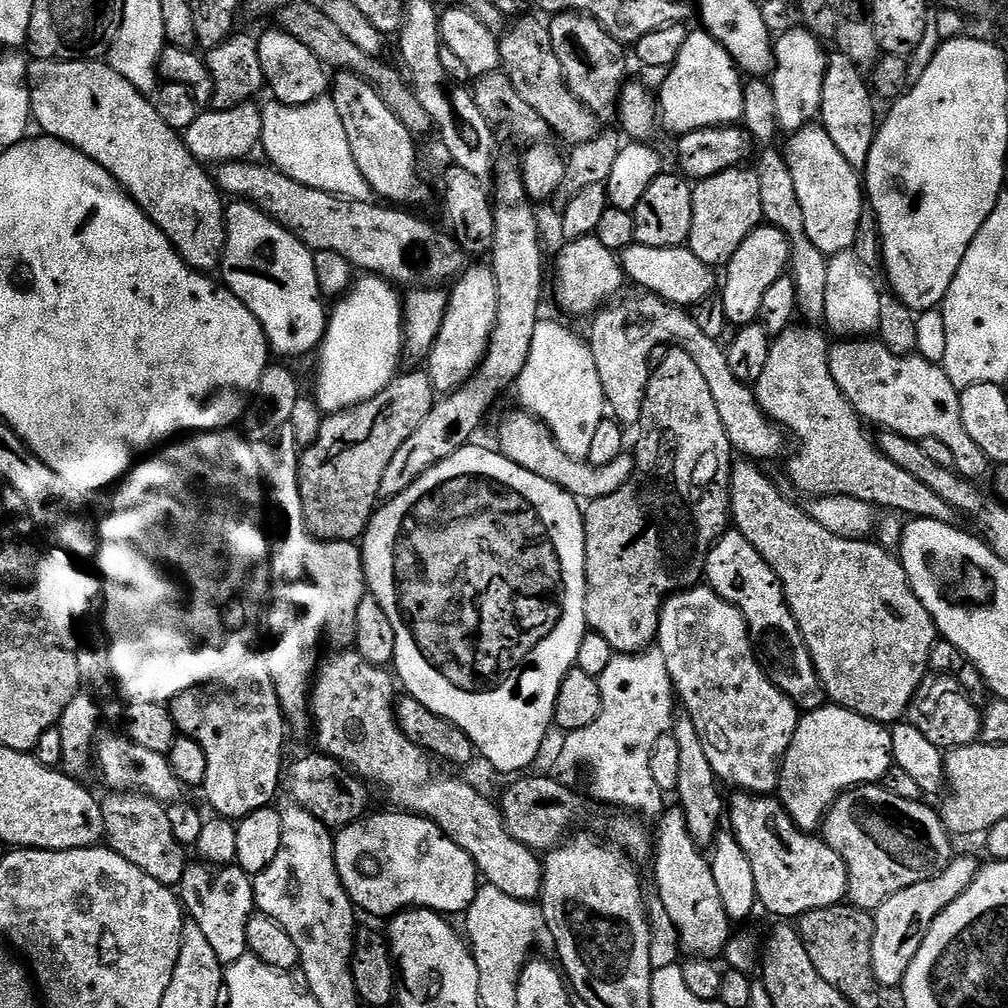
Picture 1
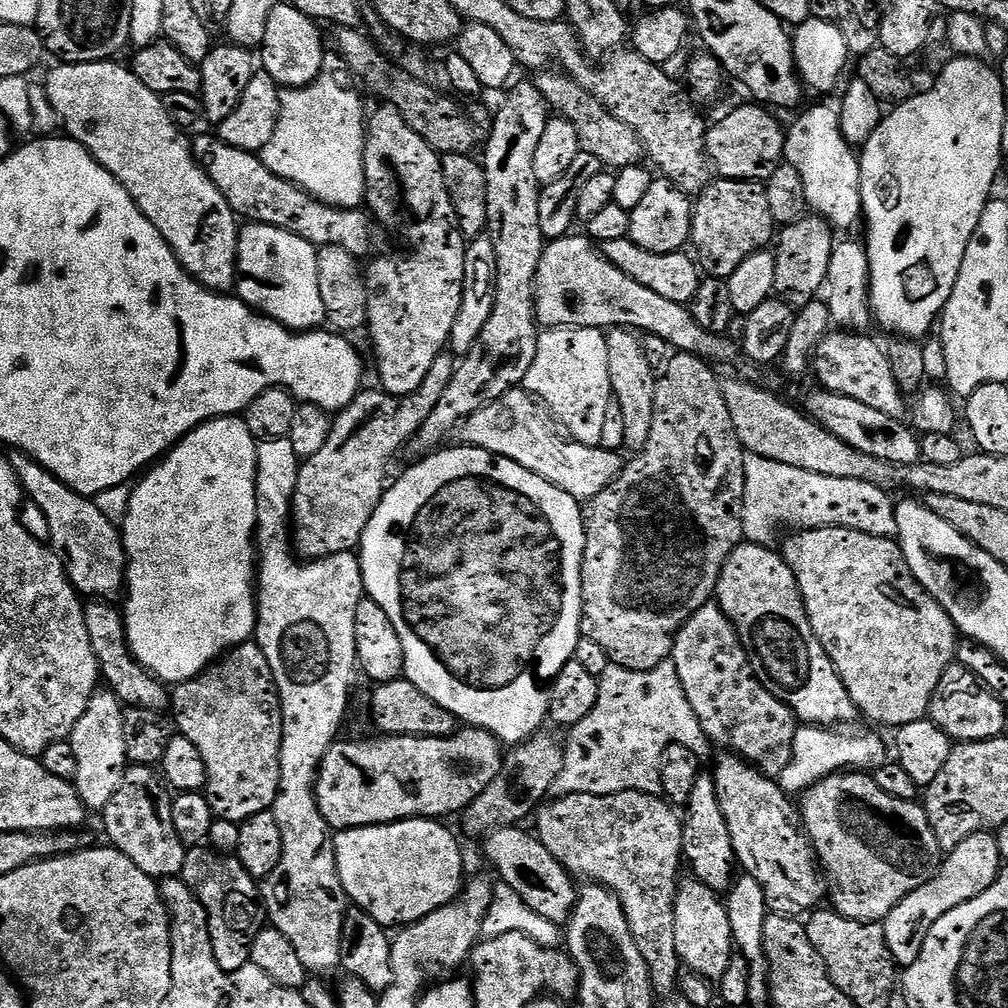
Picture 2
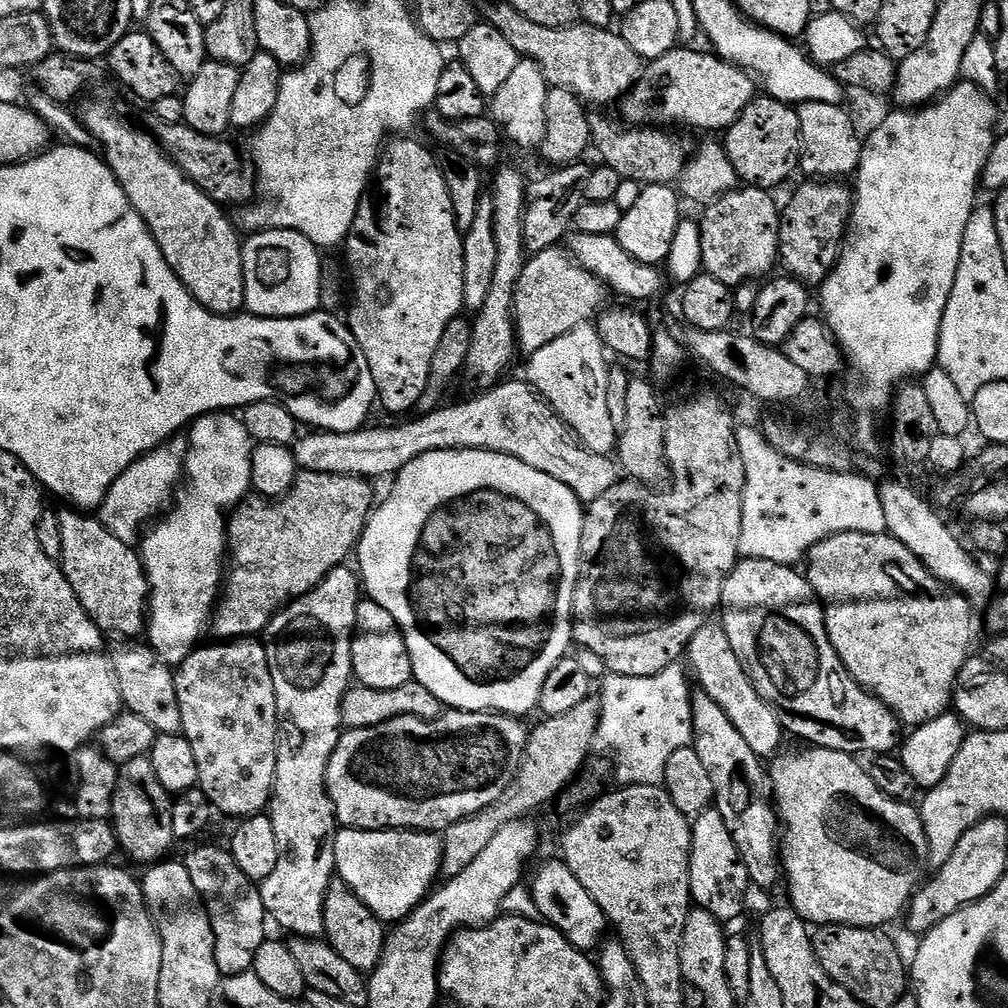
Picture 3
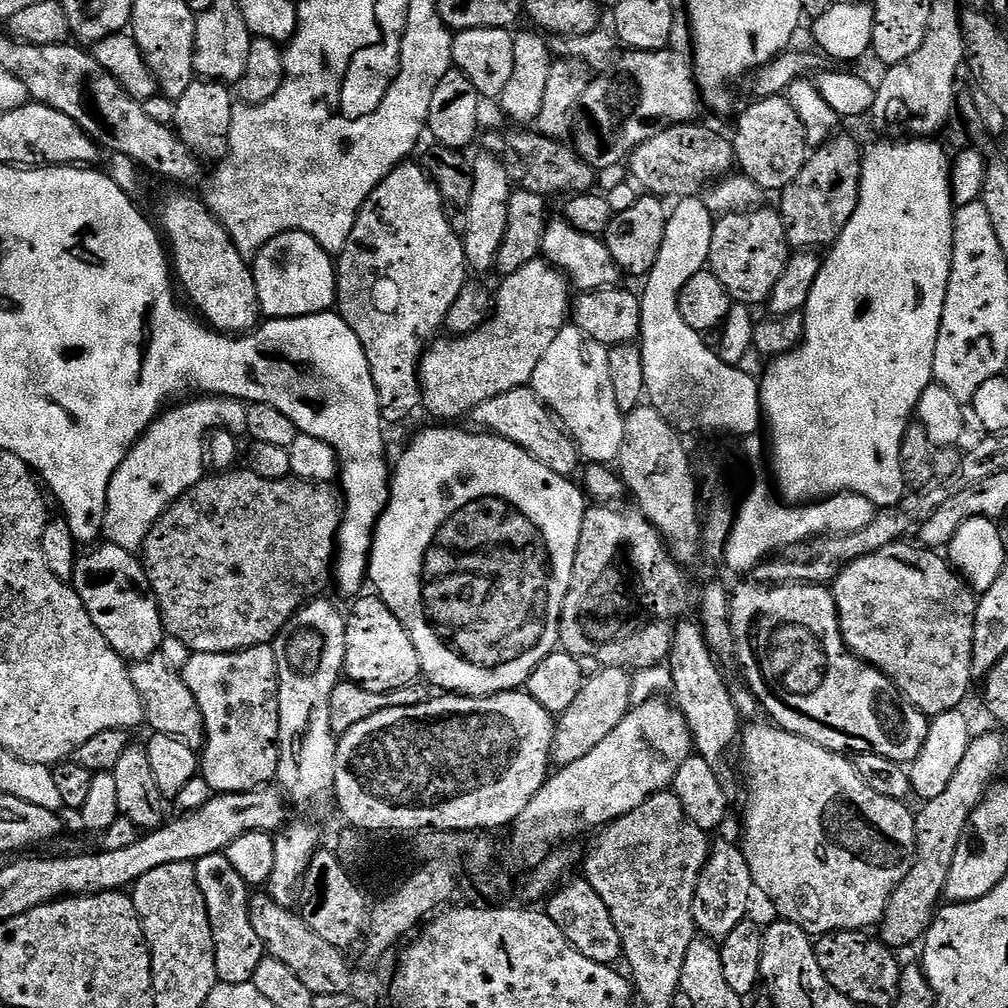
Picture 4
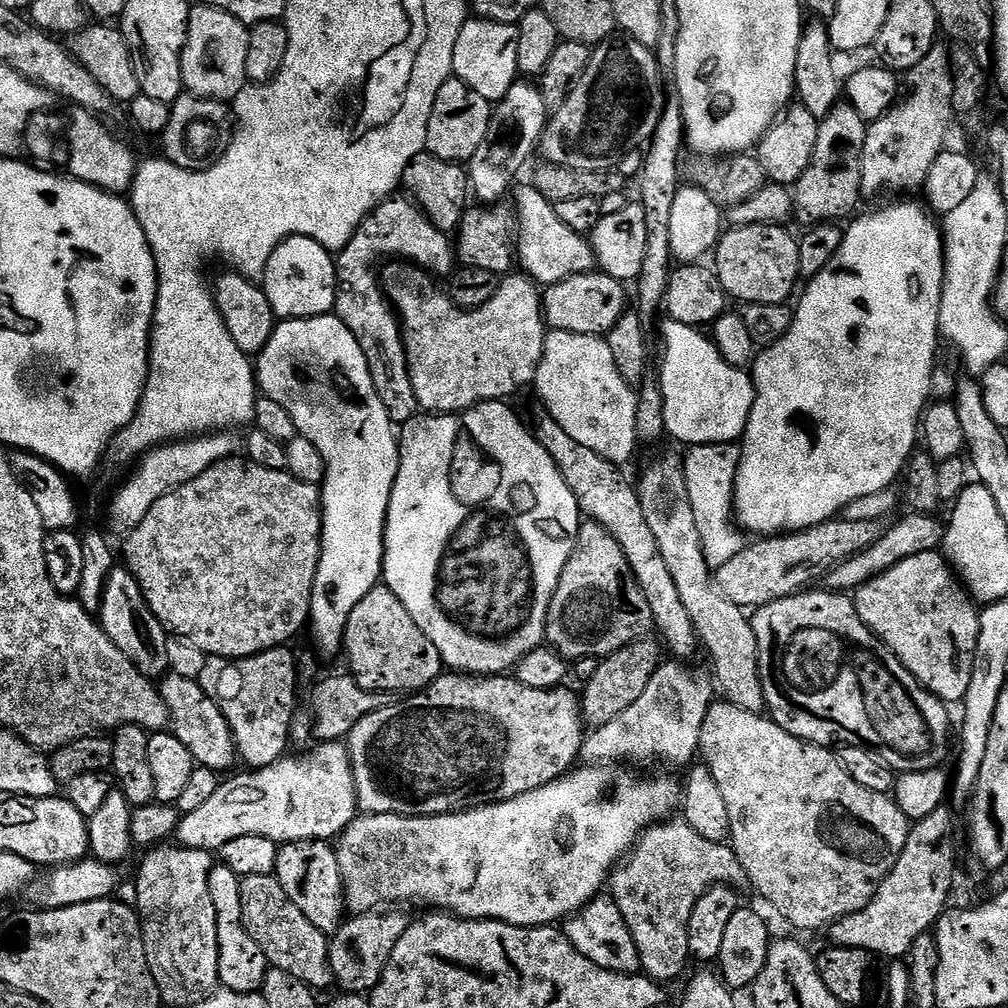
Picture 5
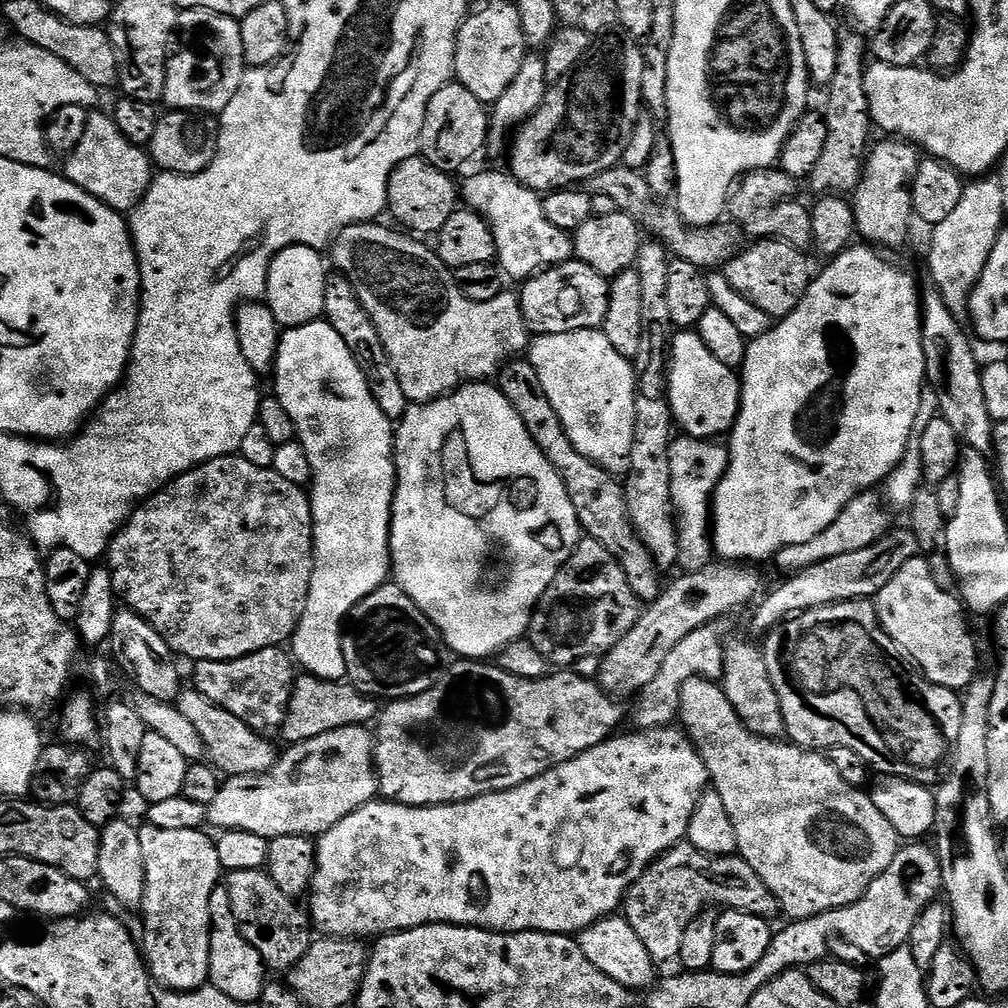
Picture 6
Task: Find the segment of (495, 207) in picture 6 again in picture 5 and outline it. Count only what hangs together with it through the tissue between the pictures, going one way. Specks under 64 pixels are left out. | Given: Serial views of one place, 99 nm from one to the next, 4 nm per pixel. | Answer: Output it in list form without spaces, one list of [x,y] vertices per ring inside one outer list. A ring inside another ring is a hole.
[[[527,186],[528,188],[517,187],[516,201],[514,207],[516,210],[516,260],[522,267],[523,275],[536,281],[537,285],[547,286],[549,284],[557,284],[571,276],[578,274],[586,274],[596,268],[596,255],[592,249],[589,237],[583,232],[575,232],[570,230],[570,226],[564,225],[556,213],[556,205],[551,204],[546,198],[542,198],[542,194],[536,187]]]

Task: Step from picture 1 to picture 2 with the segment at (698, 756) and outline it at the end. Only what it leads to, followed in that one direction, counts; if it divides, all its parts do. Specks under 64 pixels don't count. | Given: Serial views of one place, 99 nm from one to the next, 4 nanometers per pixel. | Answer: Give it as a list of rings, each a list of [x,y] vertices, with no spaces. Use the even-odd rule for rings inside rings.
[[[702,774],[696,780],[694,794],[690,794],[682,816],[682,846],[686,868],[691,879],[702,882],[717,894],[727,893],[738,872],[738,861],[734,842],[730,842],[730,830],[726,826],[726,818],[722,818],[722,806],[718,806],[718,790],[714,786],[711,775]]]

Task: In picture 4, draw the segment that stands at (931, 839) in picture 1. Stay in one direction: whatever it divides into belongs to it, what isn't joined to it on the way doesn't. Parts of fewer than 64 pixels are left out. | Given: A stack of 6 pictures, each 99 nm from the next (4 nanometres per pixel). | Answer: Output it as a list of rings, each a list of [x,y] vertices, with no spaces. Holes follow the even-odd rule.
[[[763,722],[764,724],[752,724],[743,729],[742,735],[738,740],[738,753],[744,759],[744,772],[742,768],[742,776],[748,779],[748,797],[744,800],[744,840],[742,839],[742,847],[744,850],[744,857],[748,863],[748,869],[752,875],[752,883],[755,891],[760,892],[769,900],[770,903],[776,907],[776,916],[781,920],[789,920],[794,922],[794,926],[798,926],[803,932],[807,932],[813,938],[819,938],[827,934],[827,932],[859,932],[861,930],[872,930],[877,927],[884,919],[884,911],[888,908],[888,900],[894,894],[894,890],[904,880],[904,875],[912,868],[912,861],[916,859],[916,817],[913,809],[908,809],[909,806],[905,801],[895,800],[894,798],[882,798],[882,794],[877,794],[876,791],[870,790],[870,786],[866,786],[866,782],[858,774],[855,763],[847,755],[831,752],[822,746],[818,746],[814,742],[810,742],[806,738],[802,738],[793,732],[787,732],[785,728],[778,728],[771,722]]]

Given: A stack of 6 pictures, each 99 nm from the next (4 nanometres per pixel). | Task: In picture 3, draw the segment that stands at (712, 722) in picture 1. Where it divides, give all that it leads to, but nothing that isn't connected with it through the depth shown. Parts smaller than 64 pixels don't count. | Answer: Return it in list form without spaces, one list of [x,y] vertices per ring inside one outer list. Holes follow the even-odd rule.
[[[719,623],[704,624],[698,634],[690,638],[686,668],[695,687],[705,692],[726,712],[726,718],[730,718],[738,734],[746,738],[746,743],[750,745],[750,750],[754,750],[754,754],[762,758],[772,758],[781,751],[780,743],[786,739],[786,733],[780,725],[780,713],[760,697],[758,690],[754,690],[746,670],[742,670],[742,662],[738,662],[738,654],[734,654],[730,646],[730,638],[726,638]]]

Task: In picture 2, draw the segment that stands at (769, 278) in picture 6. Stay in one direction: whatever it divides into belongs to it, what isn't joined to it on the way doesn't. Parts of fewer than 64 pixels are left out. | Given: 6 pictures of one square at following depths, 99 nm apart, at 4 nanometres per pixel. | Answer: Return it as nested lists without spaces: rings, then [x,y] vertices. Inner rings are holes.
[[[716,178],[695,197],[690,248],[693,248],[694,259],[705,277],[728,280],[746,258],[765,251],[777,232],[778,225],[771,216],[763,183]]]

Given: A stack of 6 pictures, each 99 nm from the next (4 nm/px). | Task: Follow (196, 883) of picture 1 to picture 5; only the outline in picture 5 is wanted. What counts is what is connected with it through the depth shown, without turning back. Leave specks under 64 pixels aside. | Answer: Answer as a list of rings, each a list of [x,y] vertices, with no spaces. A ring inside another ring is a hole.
[[[221,863],[210,870],[210,898],[214,902],[218,922],[218,974],[220,984],[231,992],[260,992],[270,965],[266,954],[262,954],[258,942],[250,938],[244,925],[241,879],[238,874],[234,874],[234,870]]]

